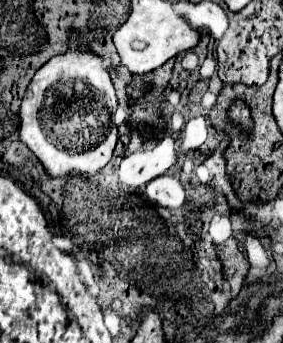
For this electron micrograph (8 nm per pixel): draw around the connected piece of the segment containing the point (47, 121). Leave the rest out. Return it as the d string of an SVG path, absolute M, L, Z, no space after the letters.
M73 31L69 37L69 51L63 55L53 57L49 63L45 63L33 77L33 81L27 87L27 93L21 103L21 127L19 127L19 139L25 143L33 155L43 163L45 171L51 177L65 177L73 171L85 173L87 177L101 171L113 157L113 149L117 145L117 123L113 123L111 115L117 109L117 97L115 87L111 81L111 75L103 67L103 61L95 57L89 49L81 47L79 33Z

